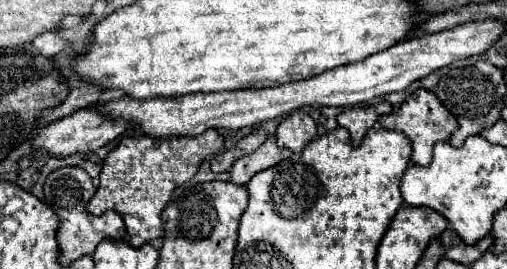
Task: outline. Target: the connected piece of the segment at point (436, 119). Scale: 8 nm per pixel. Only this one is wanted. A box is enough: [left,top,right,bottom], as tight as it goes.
[379,89,459,165]

